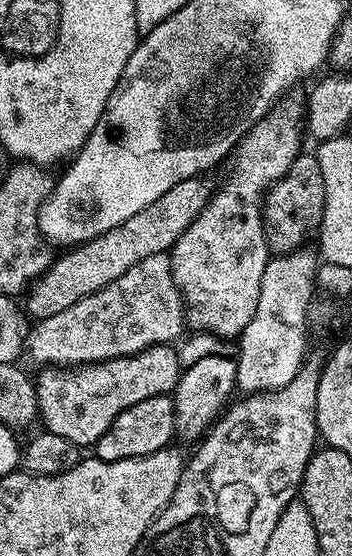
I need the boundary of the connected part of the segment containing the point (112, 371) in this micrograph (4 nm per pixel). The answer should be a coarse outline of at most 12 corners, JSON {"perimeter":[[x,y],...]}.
{"perimeter":[[173,345],[36,376],[42,428],[92,448],[111,421],[169,395]]}

